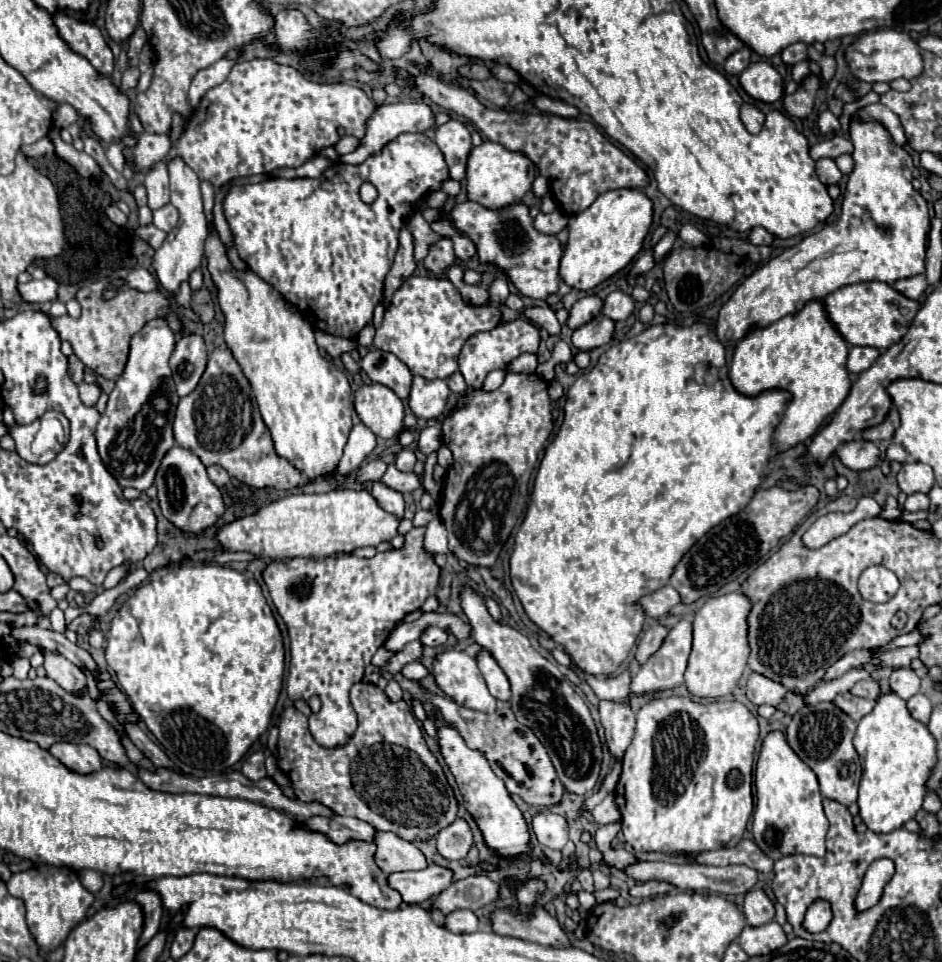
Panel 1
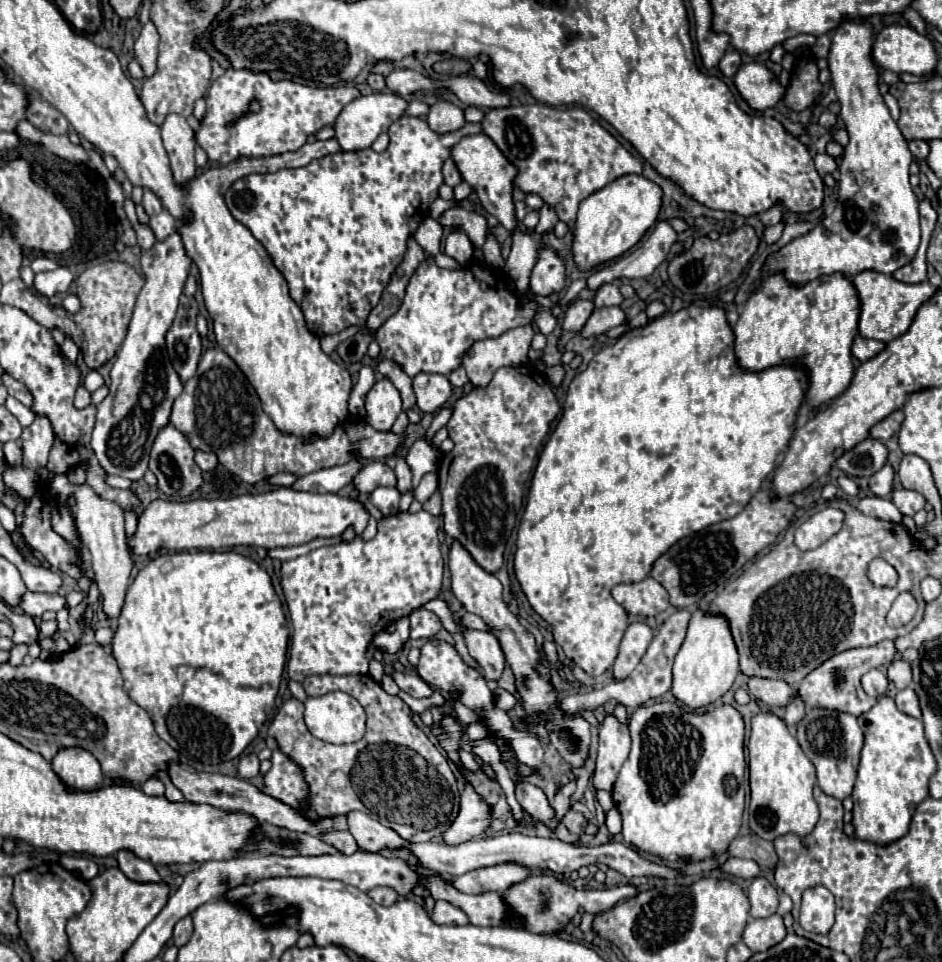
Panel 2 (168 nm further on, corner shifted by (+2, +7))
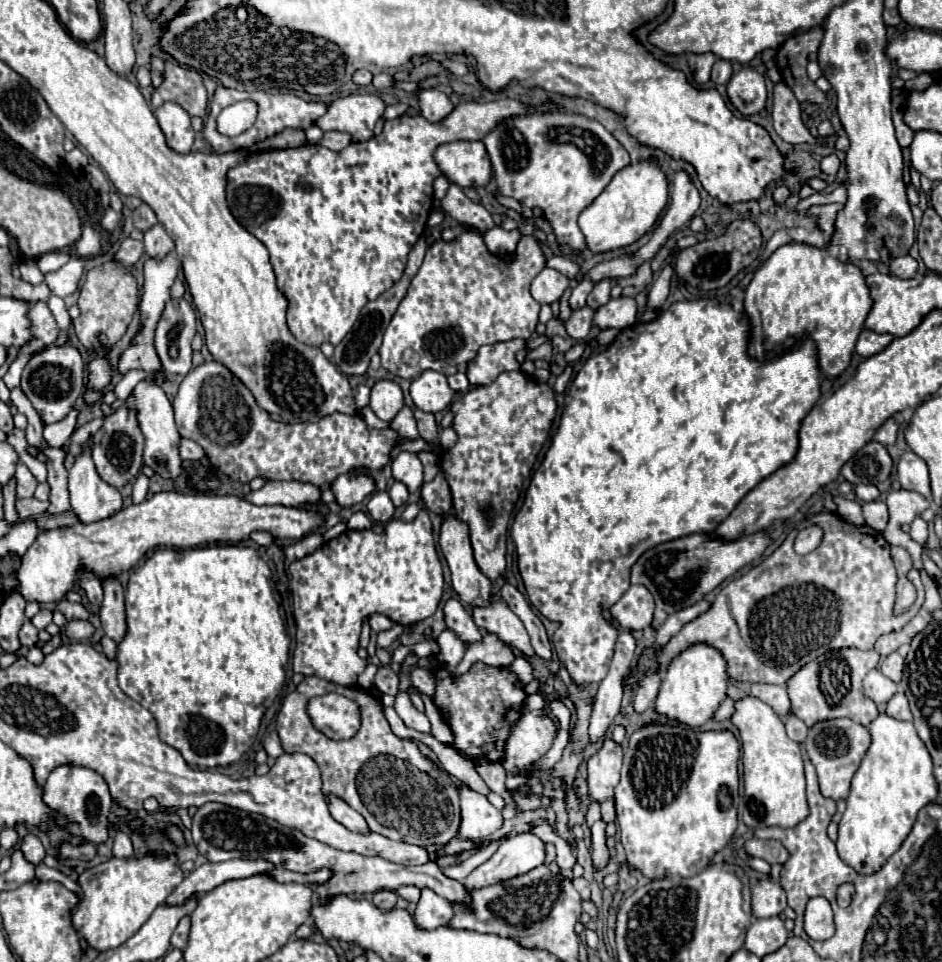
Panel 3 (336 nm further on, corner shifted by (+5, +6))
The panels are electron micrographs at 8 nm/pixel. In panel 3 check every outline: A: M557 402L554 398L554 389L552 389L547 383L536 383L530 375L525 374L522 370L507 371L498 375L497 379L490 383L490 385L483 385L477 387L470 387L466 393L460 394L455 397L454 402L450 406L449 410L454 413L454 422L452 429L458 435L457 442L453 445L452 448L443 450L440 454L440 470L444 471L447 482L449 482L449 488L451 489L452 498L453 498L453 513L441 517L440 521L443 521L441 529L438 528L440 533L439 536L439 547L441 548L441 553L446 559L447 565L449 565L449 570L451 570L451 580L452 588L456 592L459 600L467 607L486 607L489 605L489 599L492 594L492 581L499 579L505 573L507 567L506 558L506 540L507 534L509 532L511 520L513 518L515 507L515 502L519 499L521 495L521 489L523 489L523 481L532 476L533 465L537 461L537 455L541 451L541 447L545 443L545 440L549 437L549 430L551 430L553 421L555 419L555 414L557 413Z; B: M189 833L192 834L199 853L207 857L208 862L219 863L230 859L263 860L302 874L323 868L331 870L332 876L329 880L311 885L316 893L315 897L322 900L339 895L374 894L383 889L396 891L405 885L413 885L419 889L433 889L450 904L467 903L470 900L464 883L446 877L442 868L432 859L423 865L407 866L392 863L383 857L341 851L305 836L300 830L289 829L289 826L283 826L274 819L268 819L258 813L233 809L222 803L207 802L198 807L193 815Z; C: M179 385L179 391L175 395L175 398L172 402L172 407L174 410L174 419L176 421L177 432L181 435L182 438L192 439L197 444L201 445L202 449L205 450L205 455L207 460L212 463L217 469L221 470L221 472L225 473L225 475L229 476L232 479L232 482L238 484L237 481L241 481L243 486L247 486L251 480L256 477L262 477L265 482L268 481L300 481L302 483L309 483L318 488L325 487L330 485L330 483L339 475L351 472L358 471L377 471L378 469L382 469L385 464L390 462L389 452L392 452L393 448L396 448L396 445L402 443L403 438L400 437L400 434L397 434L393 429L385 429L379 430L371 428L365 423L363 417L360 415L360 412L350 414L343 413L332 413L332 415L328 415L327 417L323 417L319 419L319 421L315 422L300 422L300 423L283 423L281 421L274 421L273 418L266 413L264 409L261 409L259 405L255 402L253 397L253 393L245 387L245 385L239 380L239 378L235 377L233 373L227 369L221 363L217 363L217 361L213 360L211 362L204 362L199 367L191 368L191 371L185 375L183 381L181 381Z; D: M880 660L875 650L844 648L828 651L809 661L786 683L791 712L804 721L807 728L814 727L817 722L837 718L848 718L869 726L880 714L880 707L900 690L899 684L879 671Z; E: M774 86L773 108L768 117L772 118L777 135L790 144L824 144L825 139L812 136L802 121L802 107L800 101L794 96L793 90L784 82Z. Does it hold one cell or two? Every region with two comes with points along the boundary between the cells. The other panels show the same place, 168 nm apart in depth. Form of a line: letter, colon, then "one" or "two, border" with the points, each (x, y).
A: two, border (452, 513), (460, 518), (468, 527), (473, 558), (478, 568), (491, 581)
B: one
C: one
D: two, border (877, 668), (871, 668), (864, 675), (861, 686), (864, 693), (879, 707)
E: one

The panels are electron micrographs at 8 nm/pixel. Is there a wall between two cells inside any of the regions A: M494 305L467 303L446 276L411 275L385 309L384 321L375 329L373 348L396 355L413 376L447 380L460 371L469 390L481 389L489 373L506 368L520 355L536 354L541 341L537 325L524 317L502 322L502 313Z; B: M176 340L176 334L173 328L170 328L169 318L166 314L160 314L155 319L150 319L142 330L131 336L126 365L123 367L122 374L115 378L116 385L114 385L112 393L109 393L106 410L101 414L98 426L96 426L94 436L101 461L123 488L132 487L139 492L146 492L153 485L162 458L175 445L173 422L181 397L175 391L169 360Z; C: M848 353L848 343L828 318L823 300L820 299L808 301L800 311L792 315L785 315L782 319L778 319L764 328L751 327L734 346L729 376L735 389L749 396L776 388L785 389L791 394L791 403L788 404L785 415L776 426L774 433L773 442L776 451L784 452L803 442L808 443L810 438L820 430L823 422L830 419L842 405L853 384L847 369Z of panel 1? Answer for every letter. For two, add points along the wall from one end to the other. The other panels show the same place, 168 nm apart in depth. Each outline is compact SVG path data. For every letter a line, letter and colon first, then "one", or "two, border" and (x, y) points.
A: two, border (501, 322), (490, 330), (475, 332), (464, 343), (457, 357), (459, 370)
B: one
C: one

